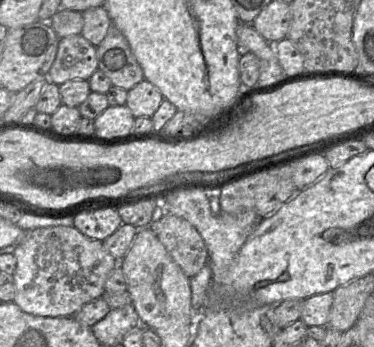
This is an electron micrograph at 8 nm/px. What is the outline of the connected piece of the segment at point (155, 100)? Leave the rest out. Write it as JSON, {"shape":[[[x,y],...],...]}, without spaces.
{"shape":[[[142,80],[127,93],[126,106],[134,118],[152,117],[159,108],[164,97],[149,81]]]}

